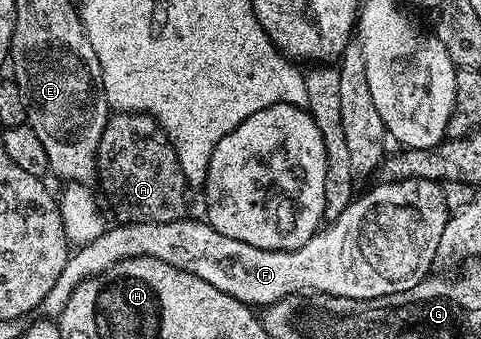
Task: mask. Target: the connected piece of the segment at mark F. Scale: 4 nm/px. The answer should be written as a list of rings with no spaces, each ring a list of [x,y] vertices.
[[[404,179],[394,183],[378,182],[376,186],[366,195],[358,194],[353,203],[347,205],[343,213],[339,213],[337,219],[322,226],[311,237],[311,241],[307,241],[307,245],[294,251],[259,249],[255,245],[247,245],[247,241],[225,237],[207,221],[195,221],[192,217],[173,222],[137,222],[110,226],[95,240],[82,244],[76,250],[77,253],[72,252],[68,256],[59,278],[55,280],[51,291],[43,297],[38,314],[44,320],[60,320],[63,310],[83,280],[104,274],[106,269],[121,260],[138,259],[140,256],[155,257],[173,268],[183,269],[253,309],[263,309],[270,303],[278,303],[288,295],[304,295],[315,291],[352,299],[374,299],[391,293],[403,293],[403,289],[419,285],[419,281],[423,281],[434,270],[433,263],[437,259],[439,241],[451,213],[447,209],[440,182],[431,179]]]

